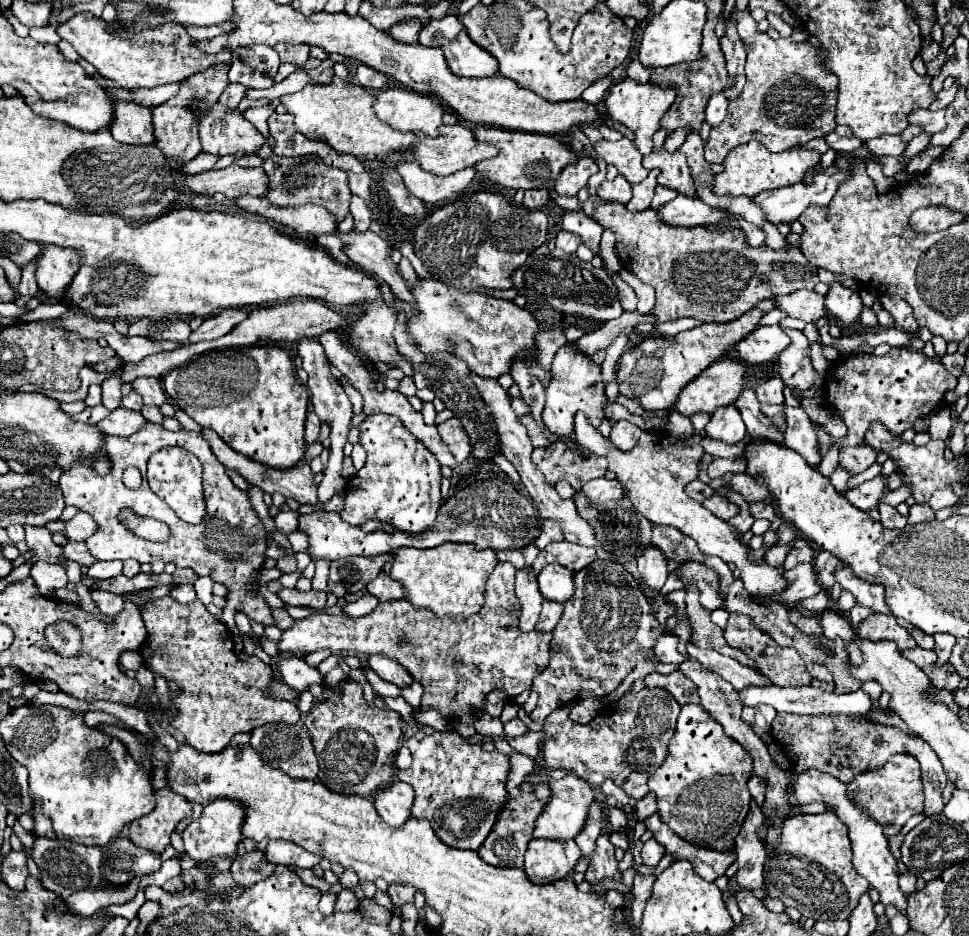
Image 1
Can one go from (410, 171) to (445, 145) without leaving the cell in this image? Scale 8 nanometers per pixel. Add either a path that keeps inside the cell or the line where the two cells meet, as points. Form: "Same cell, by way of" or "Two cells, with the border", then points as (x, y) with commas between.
Two cells, with the border (411, 158), (417, 160), (418, 164), (425, 171), (440, 176), (453, 175), (453, 173), (457, 173), (461, 169), (474, 167)

